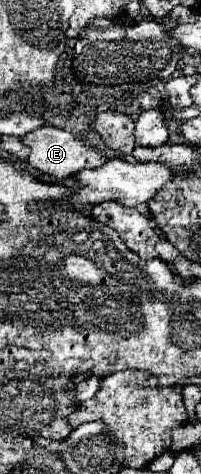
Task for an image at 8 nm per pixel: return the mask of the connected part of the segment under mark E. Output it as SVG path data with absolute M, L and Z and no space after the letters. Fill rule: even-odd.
M39 127L31 133L27 133L25 137L21 137L23 145L27 145L31 149L29 153L29 165L45 175L53 175L57 179L69 177L73 175L73 171L81 171L81 169L93 169L93 167L101 167L101 163L105 163L107 159L95 151L91 145L85 145L83 139L77 139L73 133L57 129L57 127Z

